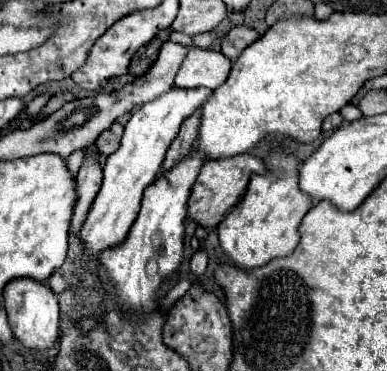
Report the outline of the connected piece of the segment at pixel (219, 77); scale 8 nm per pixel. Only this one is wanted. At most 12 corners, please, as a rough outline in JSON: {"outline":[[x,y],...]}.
{"outline":[[190,45],[174,87],[216,89],[230,73],[220,51]]}

